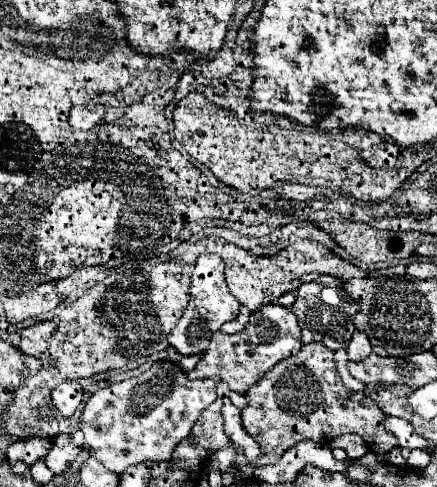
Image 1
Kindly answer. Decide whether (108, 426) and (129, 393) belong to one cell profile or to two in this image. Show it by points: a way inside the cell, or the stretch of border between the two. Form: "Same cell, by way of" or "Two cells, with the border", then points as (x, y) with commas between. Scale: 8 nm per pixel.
Same cell, by way of (107, 416), (115, 411)

